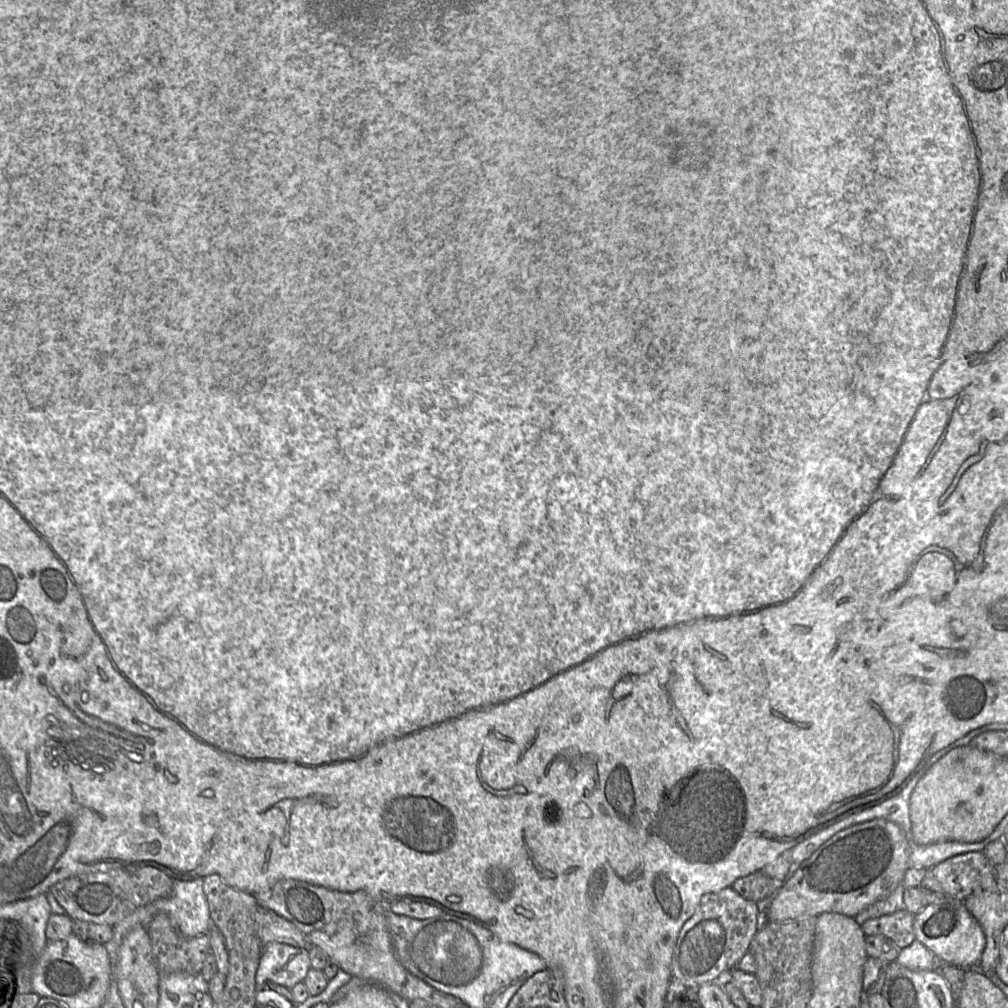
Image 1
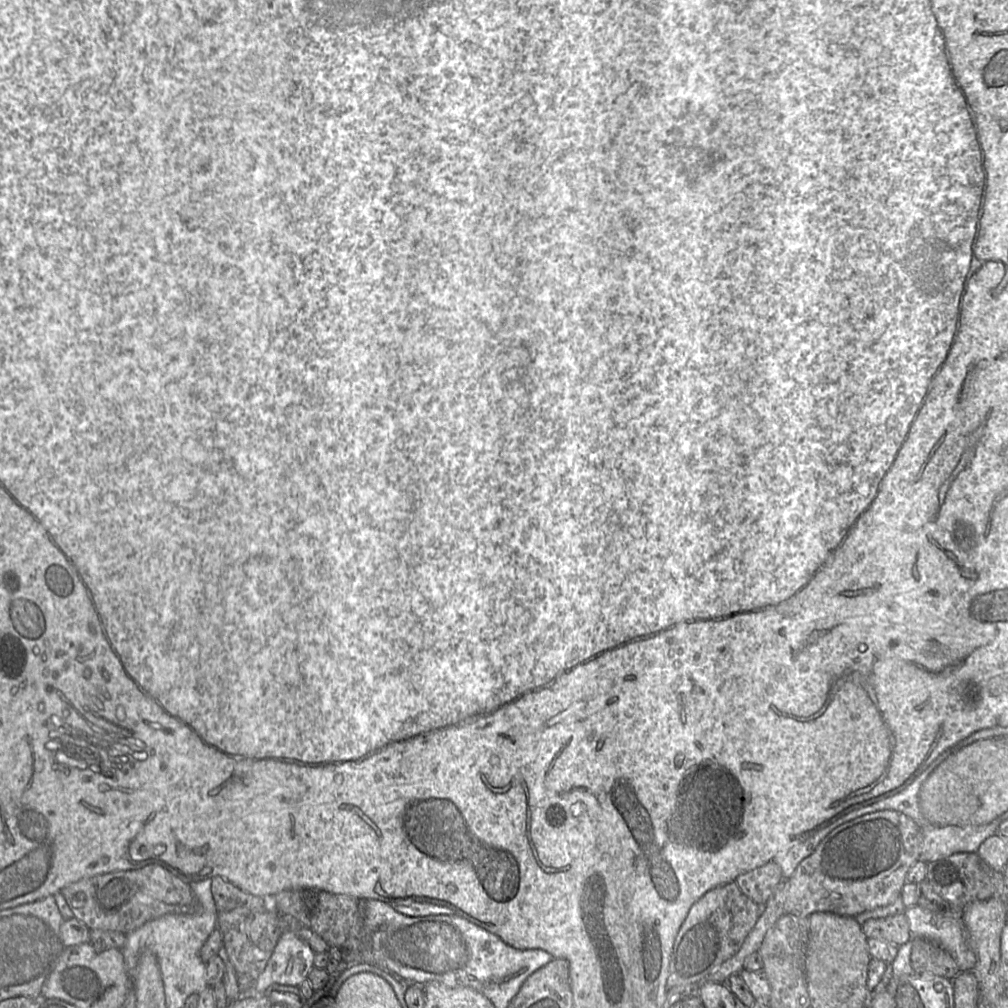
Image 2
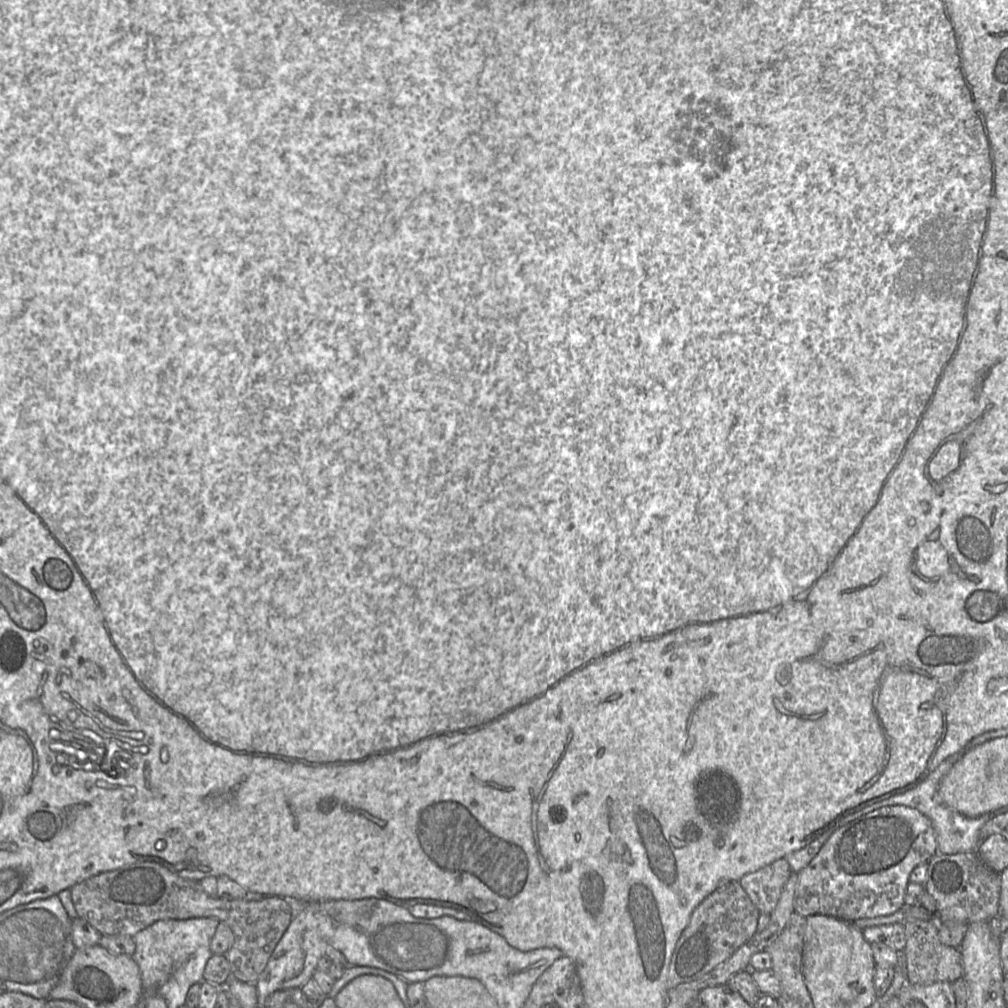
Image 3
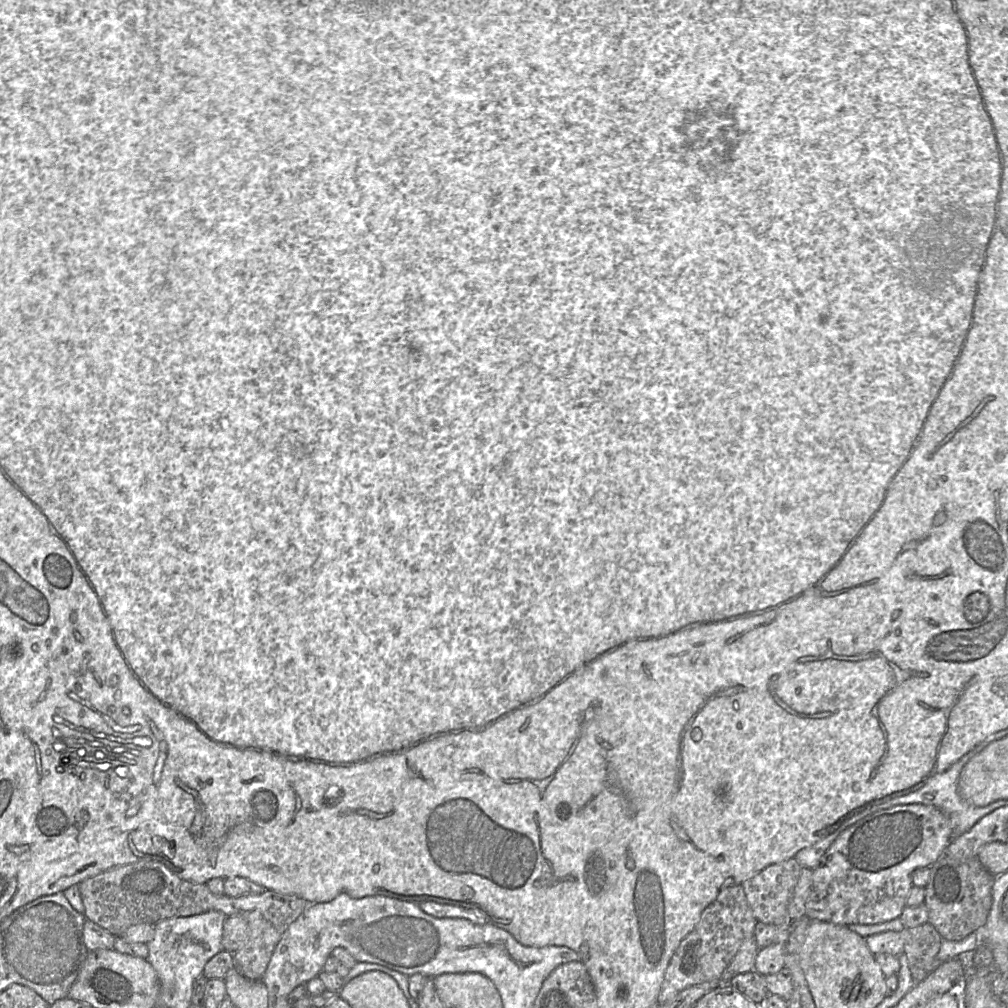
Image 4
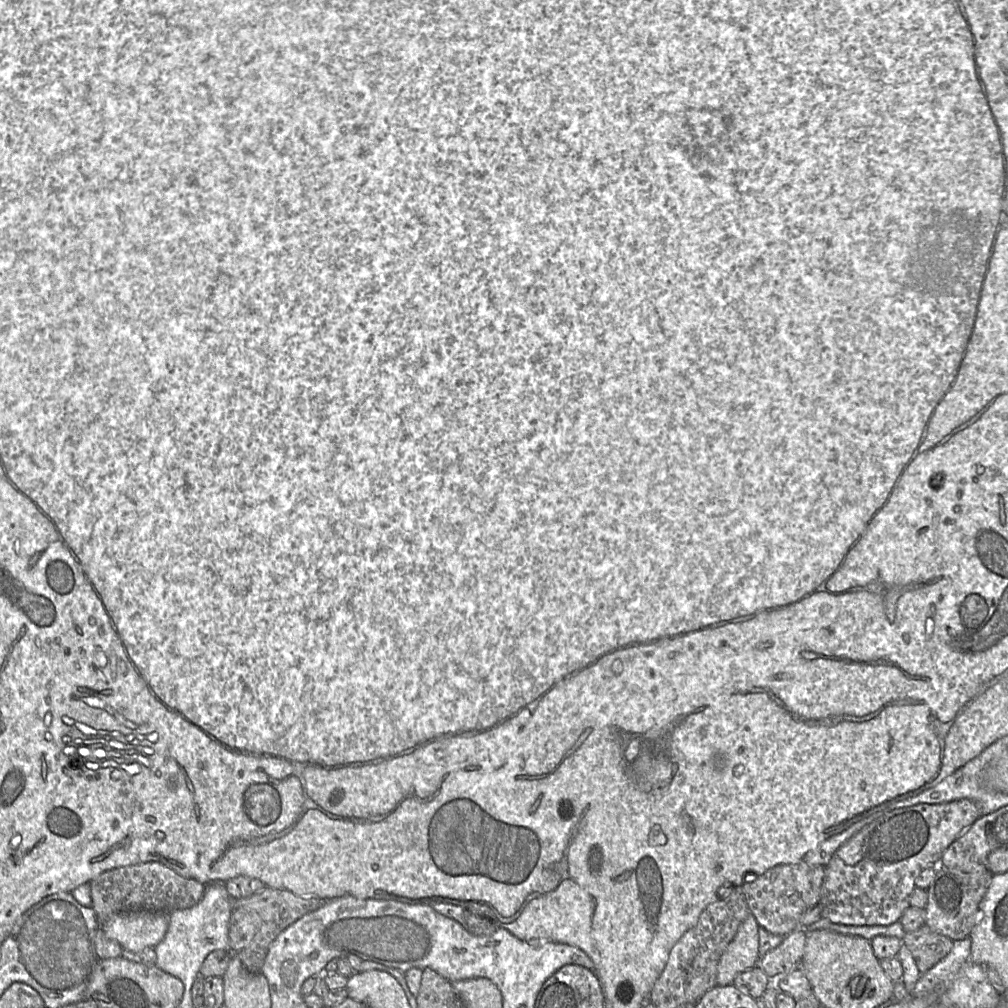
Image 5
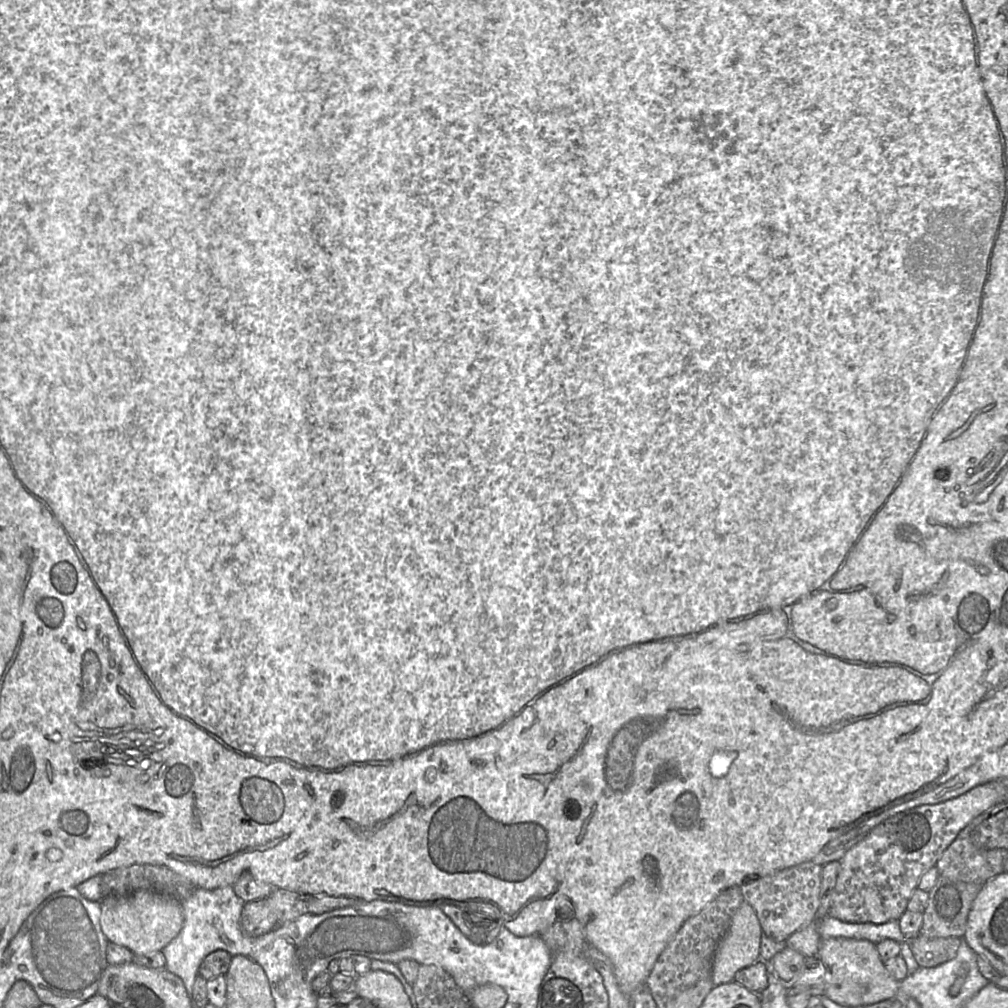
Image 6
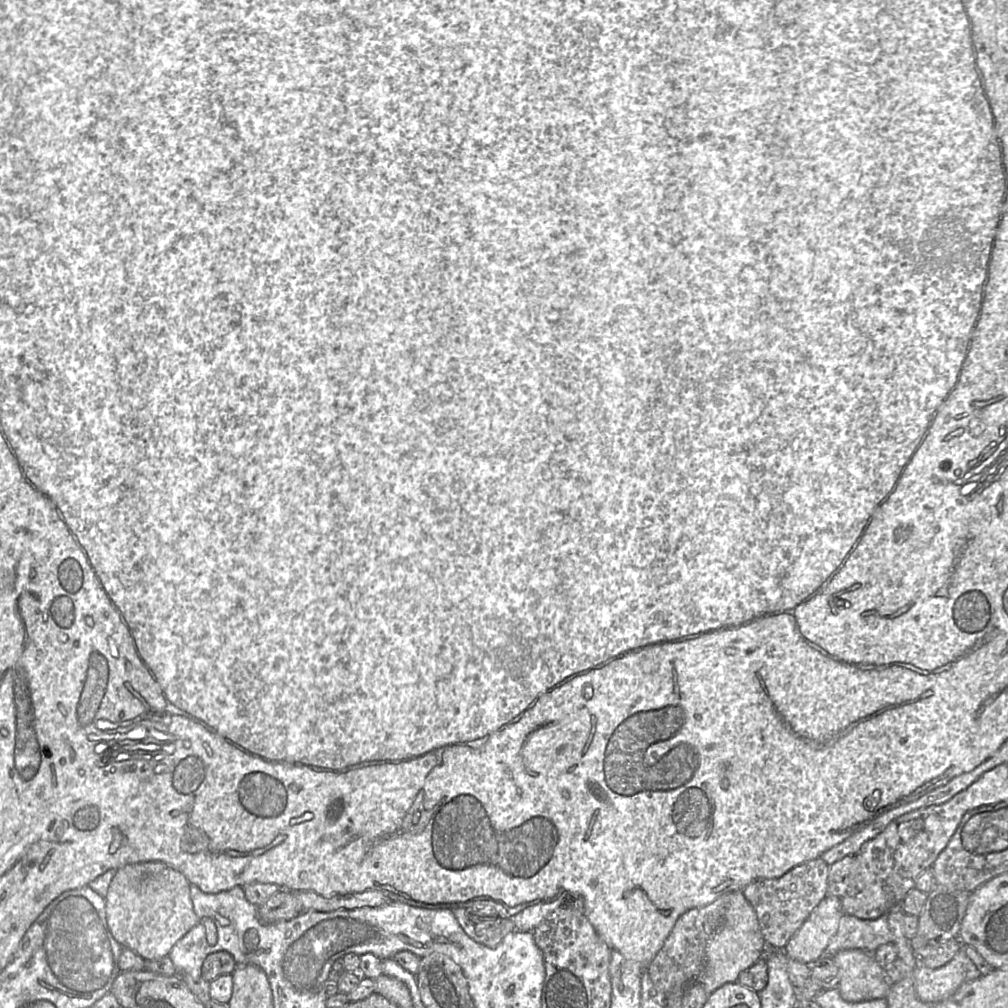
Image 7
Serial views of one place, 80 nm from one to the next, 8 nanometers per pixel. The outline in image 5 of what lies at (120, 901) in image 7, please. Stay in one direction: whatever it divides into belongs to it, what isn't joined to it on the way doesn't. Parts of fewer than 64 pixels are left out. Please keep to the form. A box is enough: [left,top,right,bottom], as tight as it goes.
[100,911,169,952]

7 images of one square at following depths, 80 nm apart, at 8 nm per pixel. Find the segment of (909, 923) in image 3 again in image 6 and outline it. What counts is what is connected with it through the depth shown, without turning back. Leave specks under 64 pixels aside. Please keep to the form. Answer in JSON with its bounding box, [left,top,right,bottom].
[910,934,961,967]

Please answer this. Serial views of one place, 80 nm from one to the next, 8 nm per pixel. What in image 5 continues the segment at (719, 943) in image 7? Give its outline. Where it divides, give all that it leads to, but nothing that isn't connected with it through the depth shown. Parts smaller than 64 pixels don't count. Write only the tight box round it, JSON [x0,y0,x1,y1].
[717,913,759,986]

